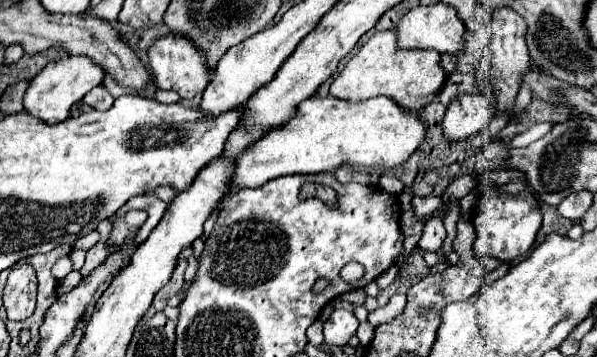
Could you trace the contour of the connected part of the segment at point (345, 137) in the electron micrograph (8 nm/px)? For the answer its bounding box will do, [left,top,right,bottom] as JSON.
[230,97,426,189]

